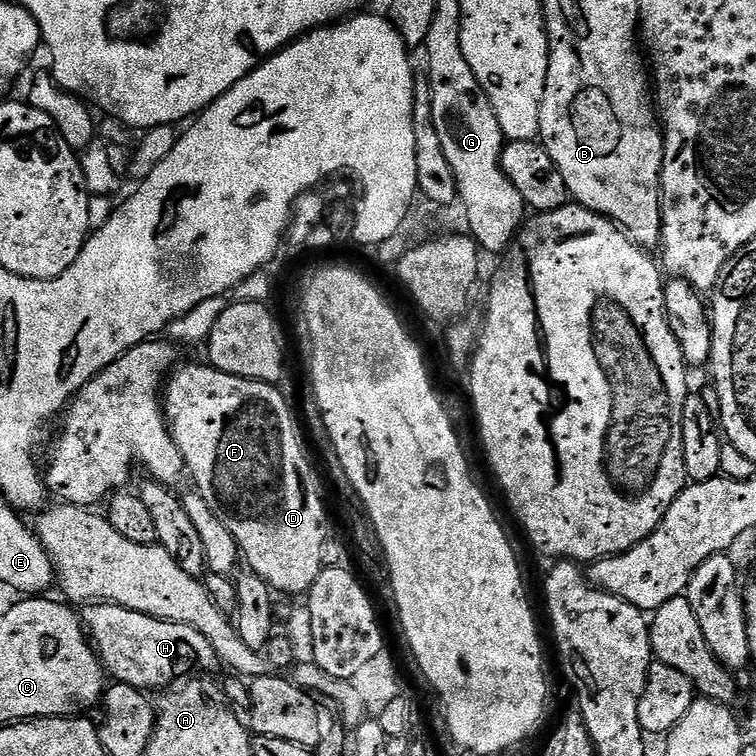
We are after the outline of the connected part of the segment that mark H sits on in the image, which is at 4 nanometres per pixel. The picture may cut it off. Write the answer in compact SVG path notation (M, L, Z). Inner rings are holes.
M92 602L85 608L88 609L82 612L82 623L94 645L96 655L100 658L101 665L113 681L129 684L131 688L141 690L164 688L167 684L174 683L179 676L194 671L195 668L217 667L218 661L214 646L210 646L210 642L206 642L206 638L202 638L202 634L198 634L198 630L190 626L182 626L146 614L138 614L134 610L126 610L117 604Z

